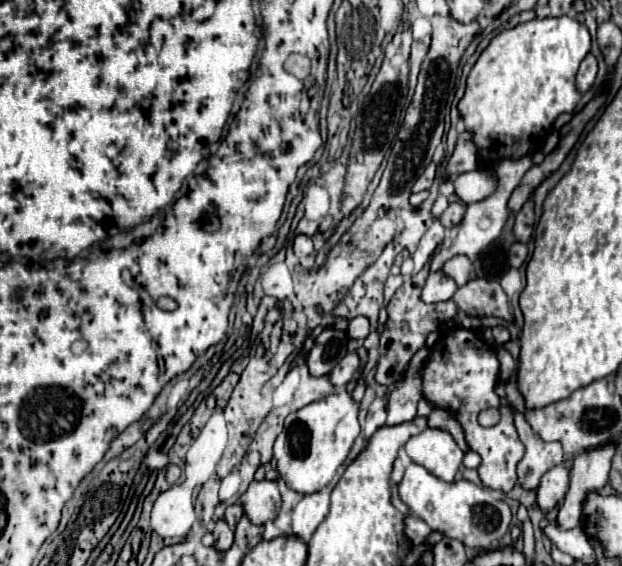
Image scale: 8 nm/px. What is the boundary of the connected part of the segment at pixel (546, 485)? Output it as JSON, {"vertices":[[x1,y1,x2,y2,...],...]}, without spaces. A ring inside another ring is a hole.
{"vertices":[[564,465,552,467,550,471,544,473,544,477,540,479,540,485,536,489,536,503,542,513,552,511,564,499,566,491,568,491,568,483,570,483,568,475,570,475,570,471]]}

